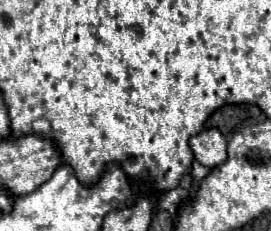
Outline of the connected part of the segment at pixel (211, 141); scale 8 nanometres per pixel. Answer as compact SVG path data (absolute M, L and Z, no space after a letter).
M206 129L190 139L190 147L194 151L196 161L204 167L218 167L226 161L226 139L218 129Z

